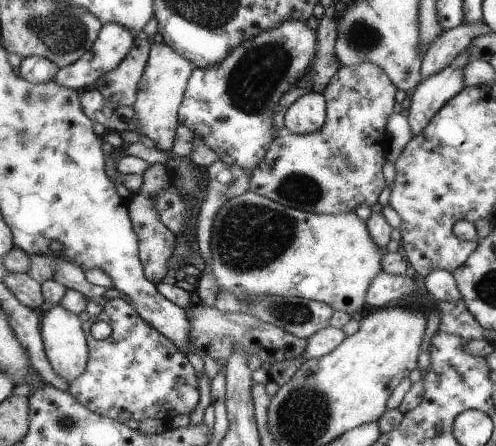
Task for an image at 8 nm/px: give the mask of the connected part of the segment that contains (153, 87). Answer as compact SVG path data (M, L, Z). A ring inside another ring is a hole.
M164 42L151 45L150 58L147 60L146 70L139 83L138 98L136 99L137 133L154 140L160 150L170 152L176 138L176 128L179 125L179 108L182 106L186 94L188 80L195 72L195 65L187 57L169 48Z

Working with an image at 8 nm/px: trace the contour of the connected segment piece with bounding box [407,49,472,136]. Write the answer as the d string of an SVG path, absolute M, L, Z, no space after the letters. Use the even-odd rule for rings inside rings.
M468 50L460 52L444 70L428 76L410 94L412 104L408 109L408 124L413 136L424 132L431 120L466 87L462 80L462 70L471 62Z

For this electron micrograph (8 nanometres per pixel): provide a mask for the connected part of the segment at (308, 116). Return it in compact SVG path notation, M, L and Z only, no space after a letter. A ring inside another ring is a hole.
M308 92L286 110L285 128L292 134L310 134L327 123L327 100L322 93Z

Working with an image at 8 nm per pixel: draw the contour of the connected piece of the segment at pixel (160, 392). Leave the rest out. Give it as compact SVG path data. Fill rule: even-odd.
M124 298L108 300L99 316L86 317L85 330L89 339L91 360L84 375L72 383L71 394L74 394L86 408L122 423L131 418L137 422L142 418L160 418L168 427L175 417L190 415L195 410L200 394L194 366L168 338L164 338L158 330L150 328L130 302L126 302ZM100 321L106 321L113 329L112 335L106 340L98 340L92 334L92 326Z

